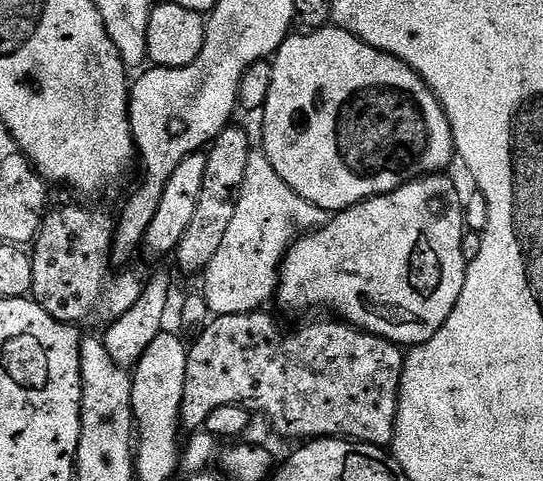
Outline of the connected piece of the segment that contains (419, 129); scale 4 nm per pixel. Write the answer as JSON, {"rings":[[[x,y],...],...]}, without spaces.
{"rings":[[[324,27],[310,31],[292,32],[287,36],[280,47],[274,53],[271,66],[273,67],[273,87],[269,87],[269,99],[264,103],[261,116],[263,116],[263,144],[261,150],[268,157],[269,161],[285,181],[302,199],[307,200],[317,207],[323,208],[327,214],[334,215],[342,213],[345,209],[352,209],[363,201],[374,197],[380,197],[386,193],[397,191],[410,181],[428,175],[439,175],[450,163],[451,157],[456,156],[455,140],[449,119],[441,107],[441,103],[435,97],[435,93],[423,82],[417,71],[409,68],[400,57],[391,53],[383,53],[375,49],[369,43],[365,43],[359,37],[355,37],[348,29],[338,27]]]}

